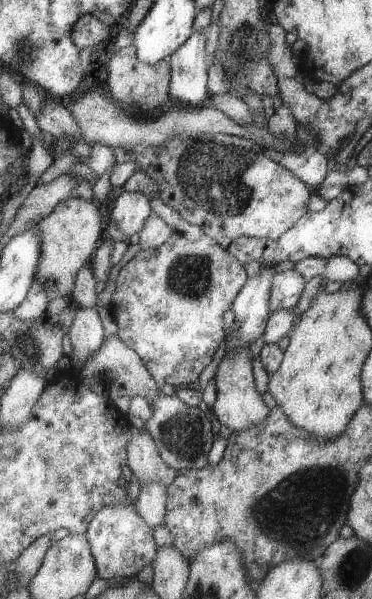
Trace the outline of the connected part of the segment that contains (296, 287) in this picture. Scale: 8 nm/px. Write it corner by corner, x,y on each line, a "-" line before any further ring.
294,269
278,273
272,287
272,312
280,309
291,311
298,304
307,283
304,276

